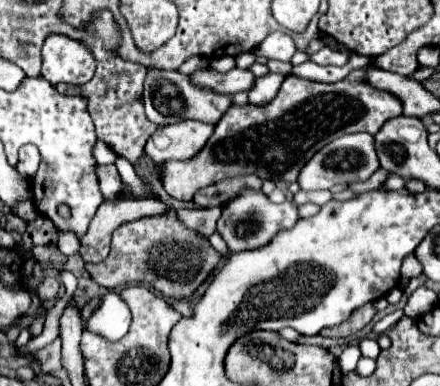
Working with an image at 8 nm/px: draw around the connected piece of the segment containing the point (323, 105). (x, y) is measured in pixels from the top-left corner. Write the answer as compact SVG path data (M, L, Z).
M364 69L352 71L346 79L336 81L336 83L314 83L308 79L300 79L296 75L288 75L276 95L276 99L270 105L264 107L230 107L222 119L218 121L212 137L208 143L190 159L186 161L166 161L162 163L162 175L160 183L164 191L176 199L190 201L196 189L206 187L210 183L222 181L226 177L236 177L236 175L246 175L246 173L256 173L262 179L272 179L280 183L294 183L302 171L302 167L310 161L314 153L318 153L324 145L330 141L346 135L346 133L358 133L366 131L370 135L376 135L378 129L384 125L384 121L402 115L402 105L400 101L386 91L378 91L368 85L364 77Z

